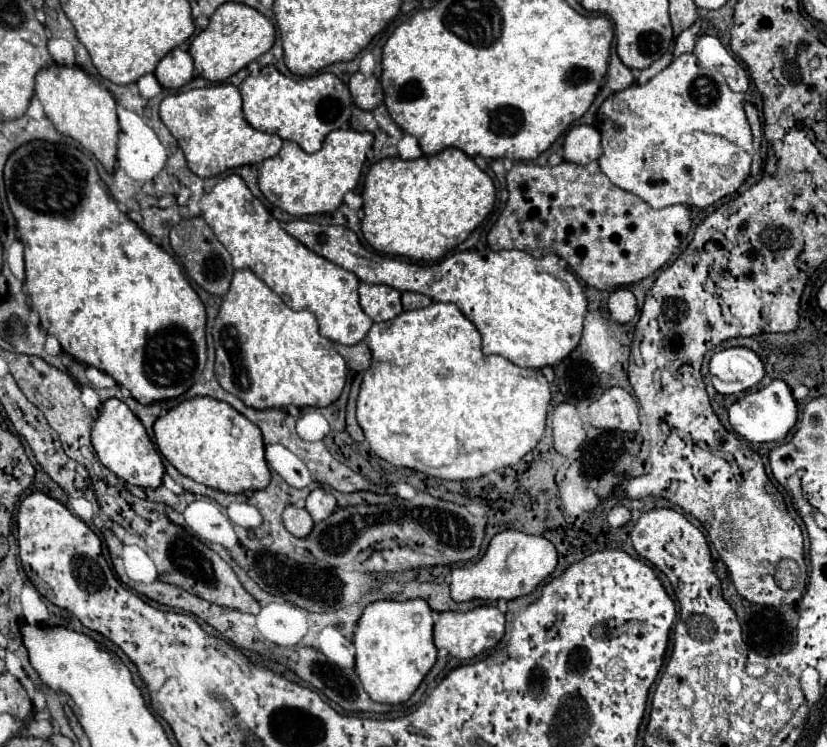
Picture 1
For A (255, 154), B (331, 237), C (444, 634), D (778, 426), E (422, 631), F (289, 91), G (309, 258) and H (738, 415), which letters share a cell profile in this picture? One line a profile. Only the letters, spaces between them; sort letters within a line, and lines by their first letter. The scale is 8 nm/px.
A
B
C
D H
E
F
G

